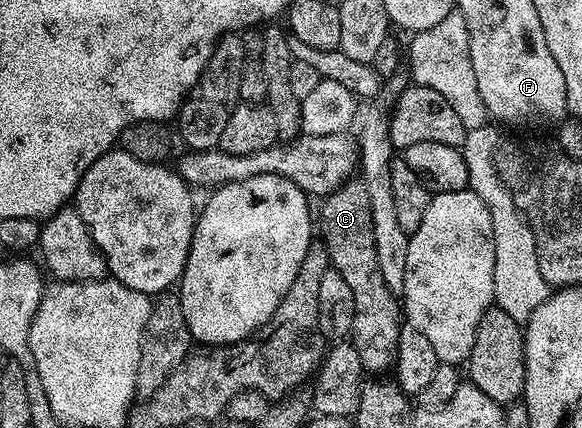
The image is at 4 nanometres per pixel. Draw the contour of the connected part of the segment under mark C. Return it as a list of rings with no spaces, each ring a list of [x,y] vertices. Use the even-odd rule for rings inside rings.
[[[349,179],[340,185],[333,193],[328,194],[319,202],[318,209],[318,233],[322,238],[324,250],[328,253],[331,268],[346,279],[350,292],[354,294],[354,322],[351,324],[350,343],[358,351],[367,370],[382,369],[386,365],[391,366],[395,360],[397,339],[402,324],[402,307],[397,296],[390,291],[382,274],[378,269],[377,252],[374,249],[374,231],[372,230],[371,209],[366,187],[360,179]]]

